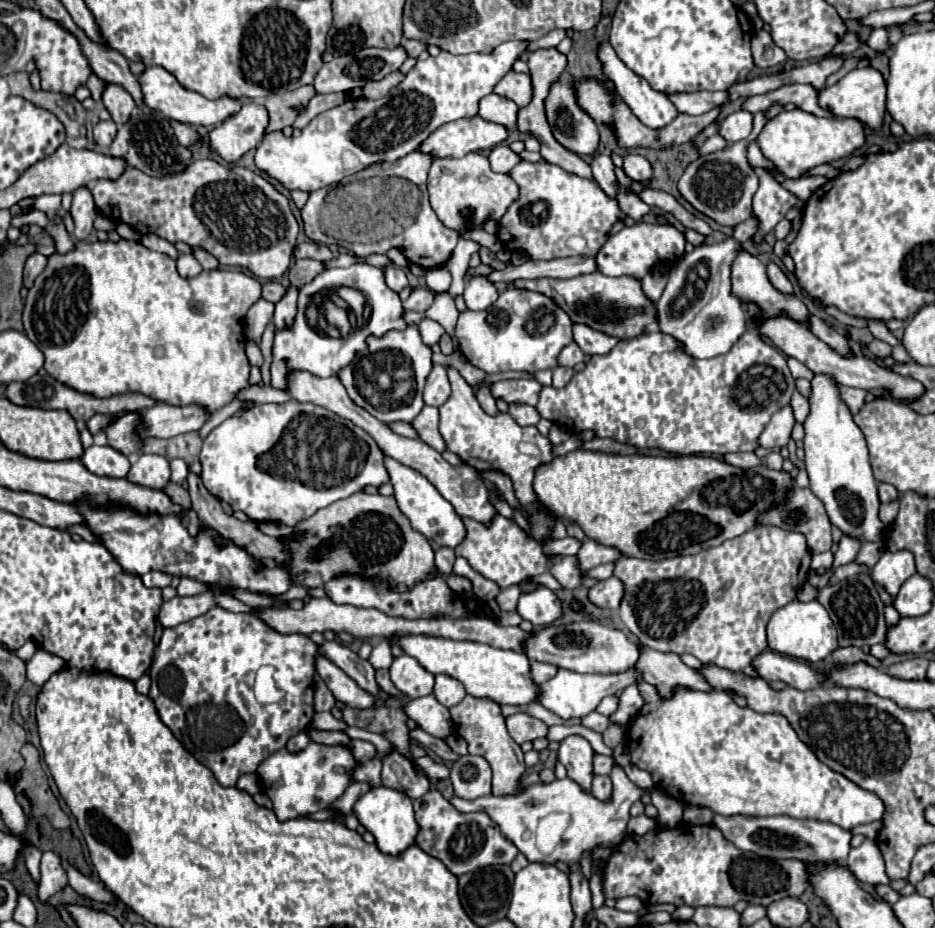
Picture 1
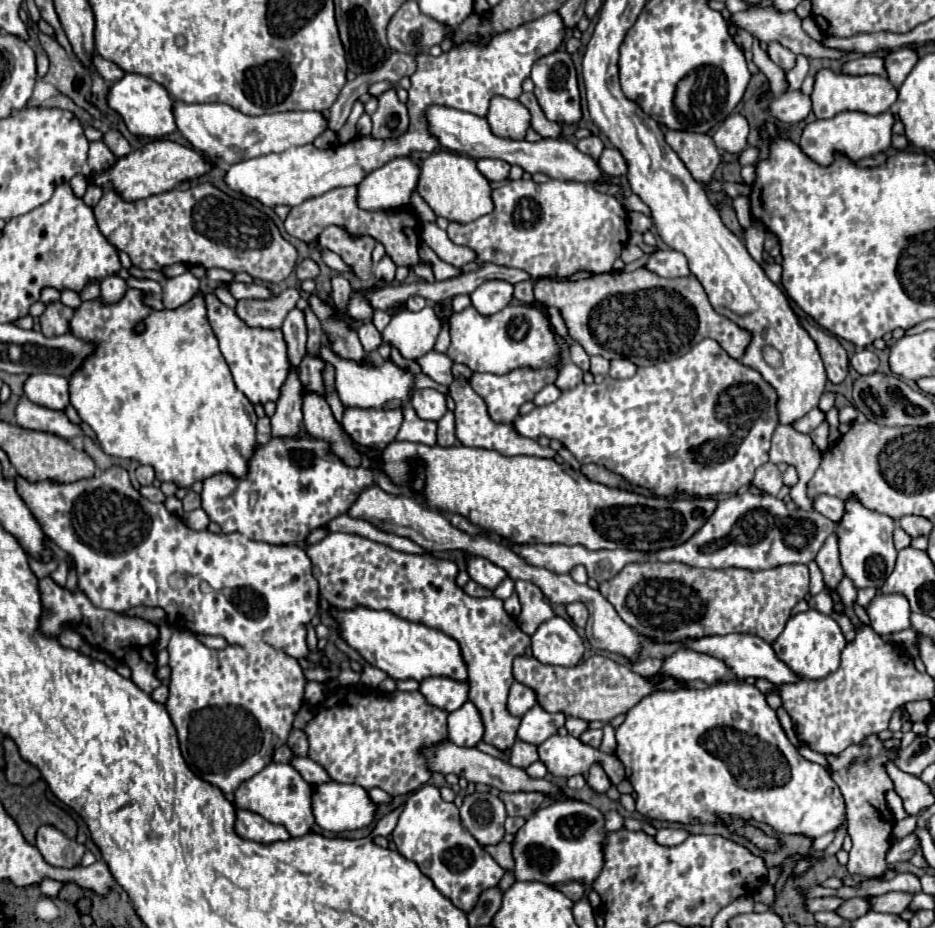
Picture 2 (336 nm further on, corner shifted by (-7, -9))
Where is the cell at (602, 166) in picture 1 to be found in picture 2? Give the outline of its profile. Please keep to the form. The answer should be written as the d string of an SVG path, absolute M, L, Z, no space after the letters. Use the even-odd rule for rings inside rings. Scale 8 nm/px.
M592 136L592 138L584 138L584 140L578 140L576 146L578 146L578 150L582 150L582 152L588 154L588 156L592 156L594 160L598 160L600 154L602 154L602 150L604 150L602 140L596 138L596 136Z

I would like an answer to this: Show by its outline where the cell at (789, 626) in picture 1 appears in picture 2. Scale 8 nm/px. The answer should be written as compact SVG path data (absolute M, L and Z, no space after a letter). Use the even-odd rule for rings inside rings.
M808 610L792 616L786 622L784 632L774 640L772 646L778 658L782 658L782 662L786 662L798 676L808 680L820 680L840 666L840 654L846 648L846 640L834 618L820 614L816 610Z

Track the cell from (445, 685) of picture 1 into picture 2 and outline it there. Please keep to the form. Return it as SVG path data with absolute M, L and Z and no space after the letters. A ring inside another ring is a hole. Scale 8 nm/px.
M466 700L458 710L448 714L448 738L458 746L476 746L482 740L484 724L476 706Z

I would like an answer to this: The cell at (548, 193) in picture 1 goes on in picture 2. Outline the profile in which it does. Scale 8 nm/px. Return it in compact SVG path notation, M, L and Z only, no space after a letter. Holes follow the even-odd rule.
M512 180L492 192L494 212L482 216L470 224L448 226L448 236L454 244L468 246L476 252L478 264L492 262L508 268L524 270L536 278L568 278L580 270L600 274L612 272L614 260L620 256L624 244L628 242L628 214L624 206L608 194L598 192L592 184L582 182L566 182L566 180L548 180L544 184L536 184L532 180Z

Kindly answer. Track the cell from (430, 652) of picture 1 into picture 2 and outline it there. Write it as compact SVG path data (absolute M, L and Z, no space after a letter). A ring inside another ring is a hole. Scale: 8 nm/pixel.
M362 606L354 610L328 610L342 628L342 638L374 668L380 668L394 680L424 680L428 676L446 676L456 682L468 682L468 668L462 658L460 644L440 630L406 622L386 610L366 610Z

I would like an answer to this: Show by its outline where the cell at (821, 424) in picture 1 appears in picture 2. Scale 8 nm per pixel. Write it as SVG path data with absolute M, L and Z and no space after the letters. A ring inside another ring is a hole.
M856 496L844 500L844 516L836 524L836 536L840 544L840 560L844 574L854 582L856 588L880 588L882 582L890 576L896 562L896 550L892 542L894 528L894 518L868 510Z

